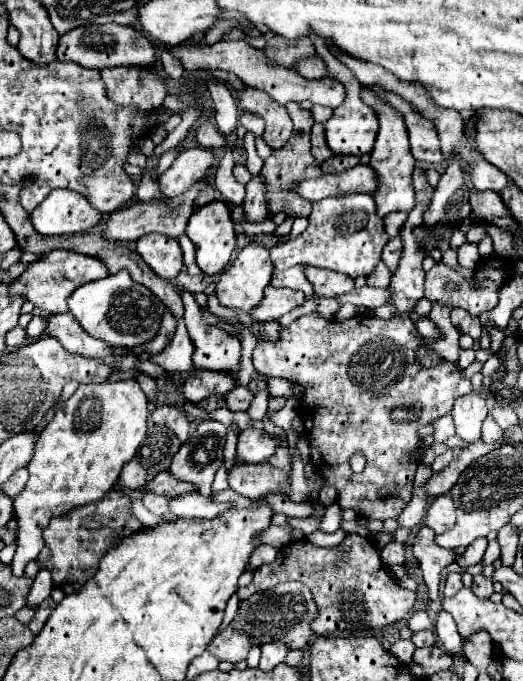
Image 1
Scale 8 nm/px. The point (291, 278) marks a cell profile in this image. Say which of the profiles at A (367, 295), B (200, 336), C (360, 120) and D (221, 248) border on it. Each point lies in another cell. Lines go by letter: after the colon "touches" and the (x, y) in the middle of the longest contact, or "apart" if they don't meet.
A: apart
B: apart
C: apart
D: apart

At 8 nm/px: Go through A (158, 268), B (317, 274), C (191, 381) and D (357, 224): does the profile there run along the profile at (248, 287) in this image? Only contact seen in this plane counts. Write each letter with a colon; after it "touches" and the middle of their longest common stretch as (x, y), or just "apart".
A: apart
B: apart
C: apart
D: touches (271, 259)

